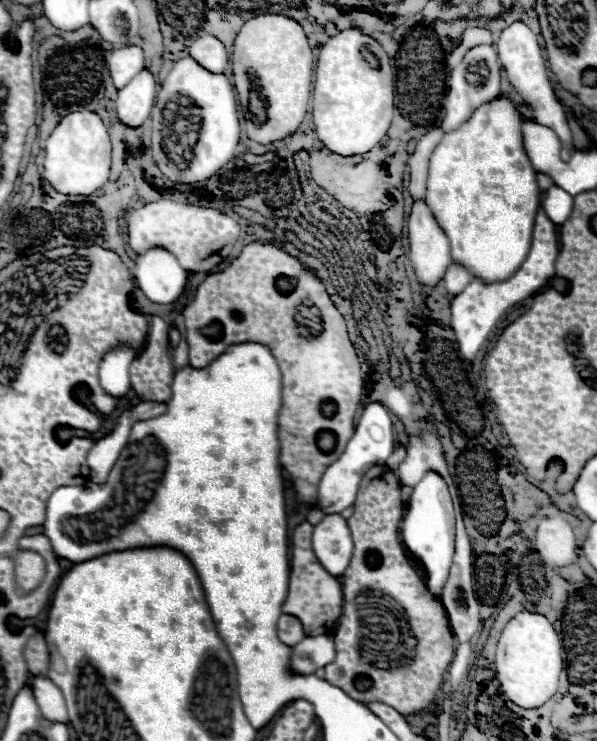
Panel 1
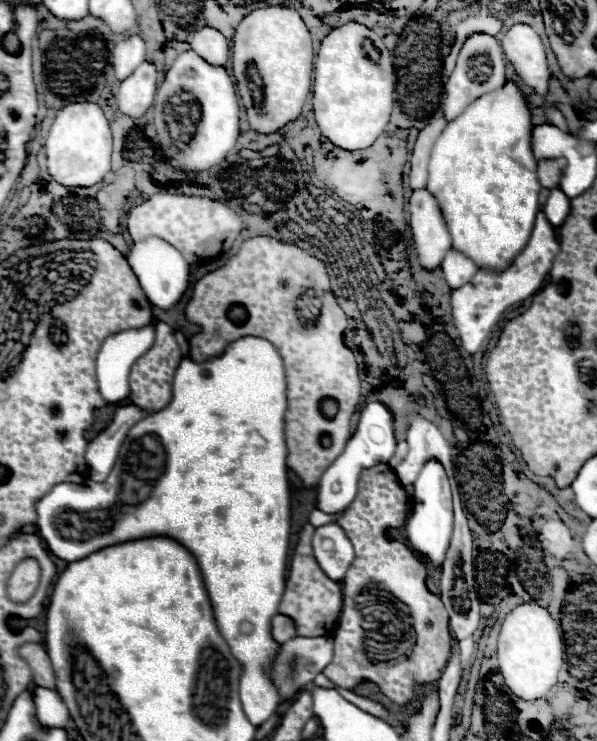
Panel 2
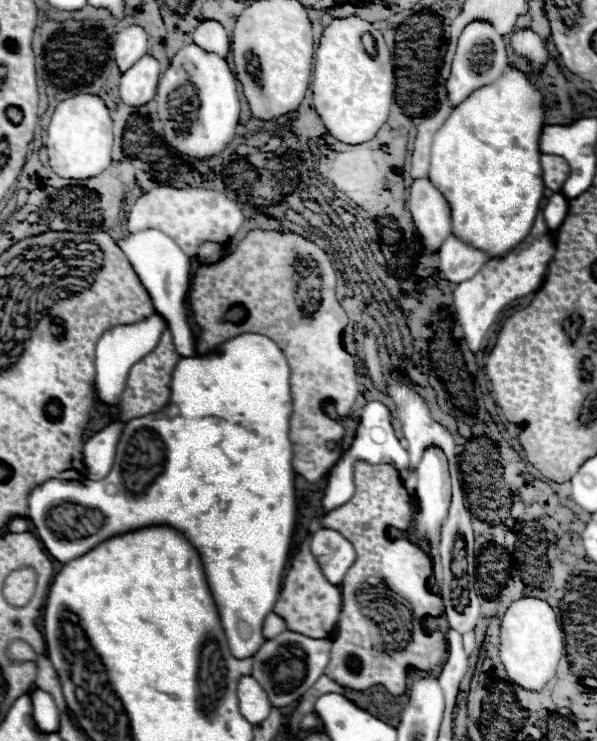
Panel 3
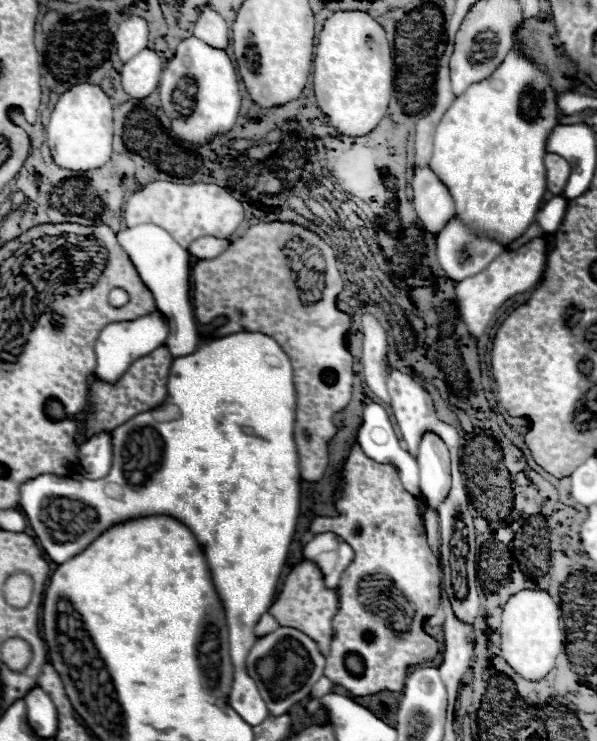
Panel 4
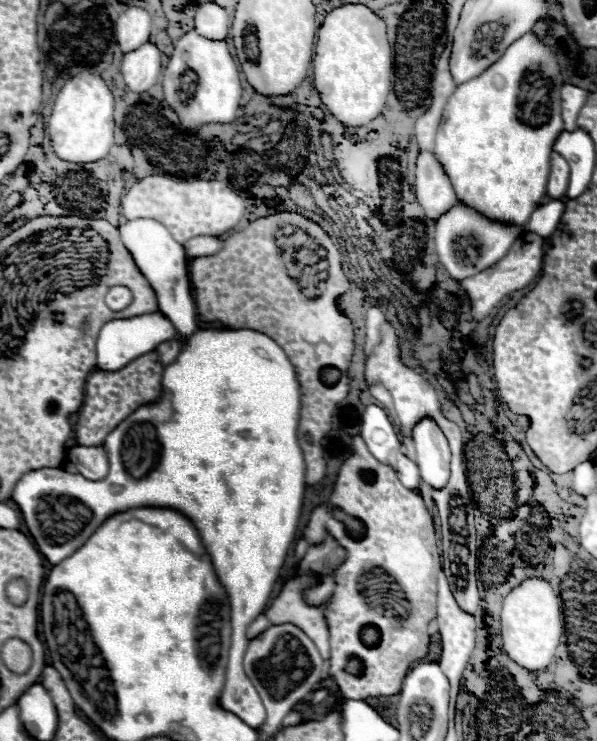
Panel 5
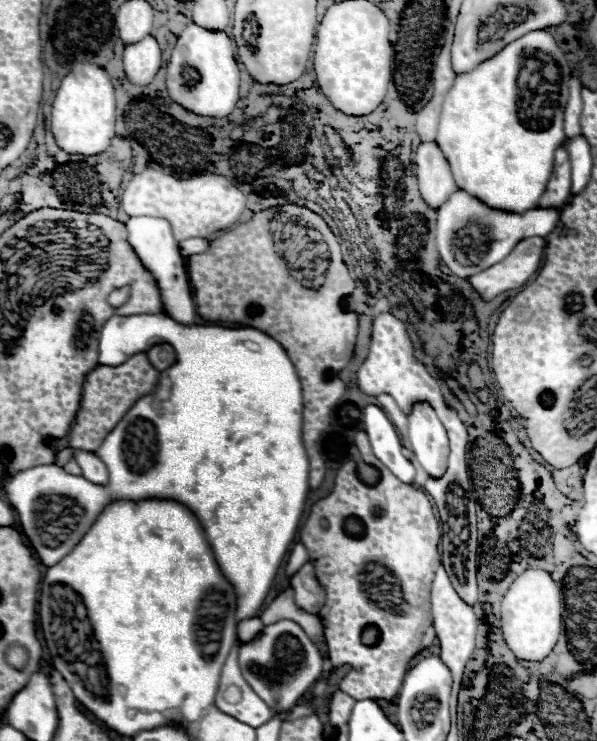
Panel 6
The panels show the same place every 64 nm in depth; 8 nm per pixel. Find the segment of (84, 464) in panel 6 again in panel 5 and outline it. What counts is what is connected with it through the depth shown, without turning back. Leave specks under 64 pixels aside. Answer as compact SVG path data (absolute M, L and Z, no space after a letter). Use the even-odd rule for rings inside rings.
M76 446L70 450L68 460L74 462L78 472L88 480L102 480L109 470L108 459L102 446L84 448Z

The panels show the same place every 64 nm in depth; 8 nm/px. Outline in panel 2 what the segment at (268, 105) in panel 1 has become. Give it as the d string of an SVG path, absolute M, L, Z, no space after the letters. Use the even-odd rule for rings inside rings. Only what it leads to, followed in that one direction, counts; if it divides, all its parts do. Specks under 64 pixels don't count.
M256 8L236 26L232 40L234 78L248 112L248 122L254 130L262 134L276 132L300 116L310 94L312 60L312 36L294 8Z

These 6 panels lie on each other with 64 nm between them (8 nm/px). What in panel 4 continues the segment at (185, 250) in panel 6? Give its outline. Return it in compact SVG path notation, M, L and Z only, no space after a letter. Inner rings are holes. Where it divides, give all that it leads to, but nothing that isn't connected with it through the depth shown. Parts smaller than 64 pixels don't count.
M200 238L200 240L194 240L194 242L190 244L188 252L190 252L194 258L210 260L210 258L222 254L224 248L228 248L228 240L220 240L220 238Z

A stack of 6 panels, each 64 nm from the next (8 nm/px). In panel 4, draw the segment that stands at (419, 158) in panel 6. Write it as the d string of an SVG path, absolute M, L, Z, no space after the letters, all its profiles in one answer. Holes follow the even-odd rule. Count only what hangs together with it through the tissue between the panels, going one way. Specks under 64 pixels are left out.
M424 166L414 172L412 192L412 202L422 226L438 234L440 228L454 216L454 200L450 190L442 184L430 166Z

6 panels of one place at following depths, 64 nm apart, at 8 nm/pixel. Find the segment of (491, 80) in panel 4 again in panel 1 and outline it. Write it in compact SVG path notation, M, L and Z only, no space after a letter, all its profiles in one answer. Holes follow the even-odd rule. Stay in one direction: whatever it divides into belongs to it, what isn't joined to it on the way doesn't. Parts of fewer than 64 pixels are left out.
M508 96L492 98L488 104L476 108L456 132L444 134L430 156L426 190L428 206L450 240L452 260L462 262L474 276L480 276L486 282L506 280L520 268L530 250L534 218L540 208L540 188L536 170L524 150L522 122L524 118L518 106Z

